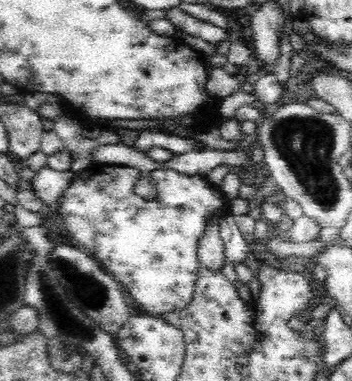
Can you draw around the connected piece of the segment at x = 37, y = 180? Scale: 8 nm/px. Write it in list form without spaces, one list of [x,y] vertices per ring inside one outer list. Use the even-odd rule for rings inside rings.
[[[44,166],[31,179],[31,185],[49,209],[57,212],[59,197],[62,197],[62,192],[70,185],[72,178],[72,170],[56,171]]]

